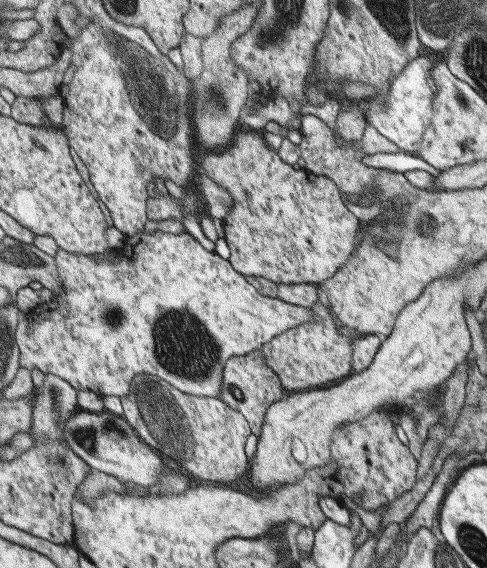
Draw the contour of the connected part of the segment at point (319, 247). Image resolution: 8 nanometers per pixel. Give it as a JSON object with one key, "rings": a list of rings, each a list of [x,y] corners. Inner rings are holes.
{"rings":[[[247,126],[239,127],[231,148],[201,152],[200,166],[202,171],[231,193],[231,208],[223,219],[224,237],[231,247],[231,264],[244,277],[259,276],[275,284],[320,285],[330,279],[339,266],[349,262],[347,258],[353,250],[353,240],[356,240],[357,218],[343,206],[337,185],[329,177],[315,176],[301,168],[293,170],[263,142],[260,131]],[[310,180],[325,182],[317,188],[317,184],[311,186]],[[294,195],[301,196],[303,208],[305,204],[309,208],[311,196],[313,208],[311,214],[307,212],[307,224],[299,224],[301,216],[293,218],[299,226],[297,232],[295,228],[291,232],[289,222],[281,216],[283,210],[289,220],[291,214],[299,214],[299,210],[295,210]]]}

